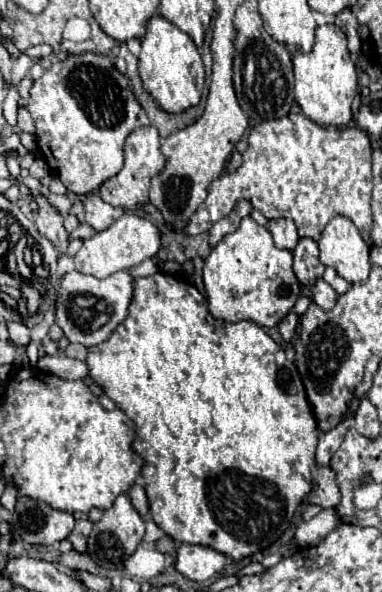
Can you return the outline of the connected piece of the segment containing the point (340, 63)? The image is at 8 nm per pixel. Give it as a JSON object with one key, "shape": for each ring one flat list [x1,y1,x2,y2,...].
{"shape":[[325,25,315,31,311,53,293,53,295,69,295,101,303,113,323,127,347,125,353,119,351,103,359,93,358,73,347,51,345,33,335,25]]}

